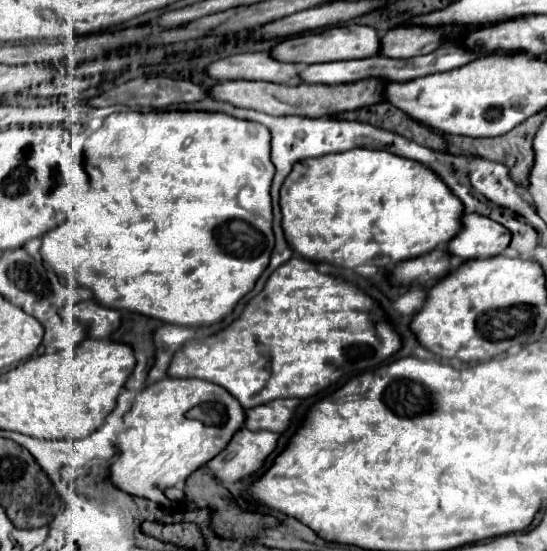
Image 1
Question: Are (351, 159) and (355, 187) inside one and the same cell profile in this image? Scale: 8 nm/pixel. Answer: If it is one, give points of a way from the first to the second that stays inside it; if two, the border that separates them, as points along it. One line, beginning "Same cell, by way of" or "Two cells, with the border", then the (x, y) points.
Same cell, by way of (348, 180)

